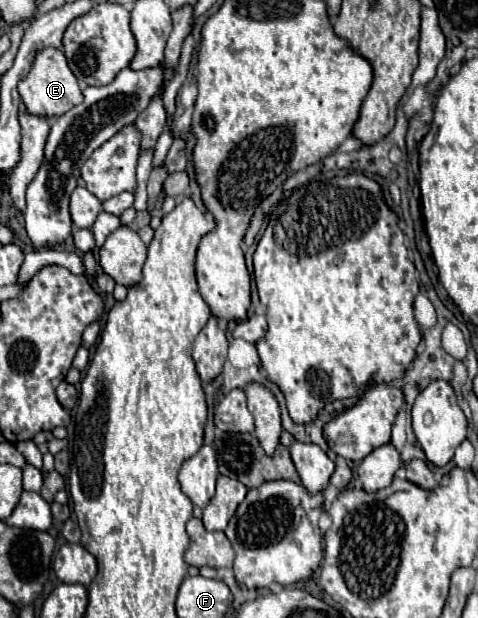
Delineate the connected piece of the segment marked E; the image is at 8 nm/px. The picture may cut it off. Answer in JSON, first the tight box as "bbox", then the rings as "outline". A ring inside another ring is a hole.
{"bbox":[19,48,83,120],"outline":[[[45,48],[35,56],[31,72],[27,74],[25,80],[19,82],[19,94],[21,94],[23,104],[27,106],[29,114],[41,114],[47,120],[57,118],[57,116],[65,114],[67,110],[71,110],[73,106],[83,102],[79,82],[77,82],[75,74],[69,70],[63,52],[57,48]]]}

